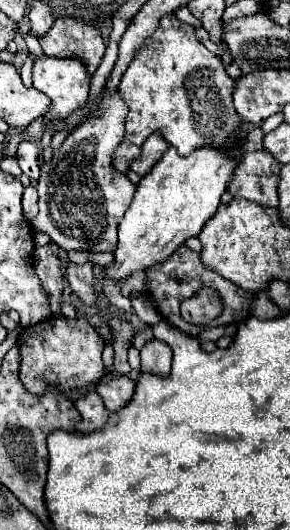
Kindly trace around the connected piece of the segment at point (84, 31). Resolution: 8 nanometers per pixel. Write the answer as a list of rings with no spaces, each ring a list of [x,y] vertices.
[[[73,17],[55,19],[51,31],[39,39],[47,57],[79,59],[85,63],[87,73],[93,75],[105,55],[105,43],[101,31],[91,21]]]

